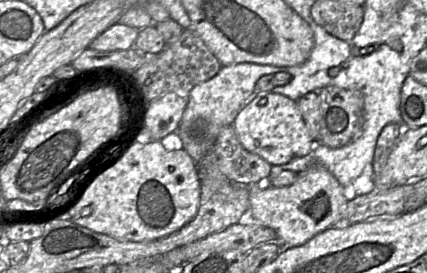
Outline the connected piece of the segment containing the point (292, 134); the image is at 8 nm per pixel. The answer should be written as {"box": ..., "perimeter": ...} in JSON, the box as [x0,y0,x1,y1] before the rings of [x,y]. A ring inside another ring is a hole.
{"box":[232,91,315,165],"perimeter":[[[271,91],[253,95],[232,125],[242,146],[271,165],[286,164],[295,158],[306,156],[315,145],[296,101]]]}

